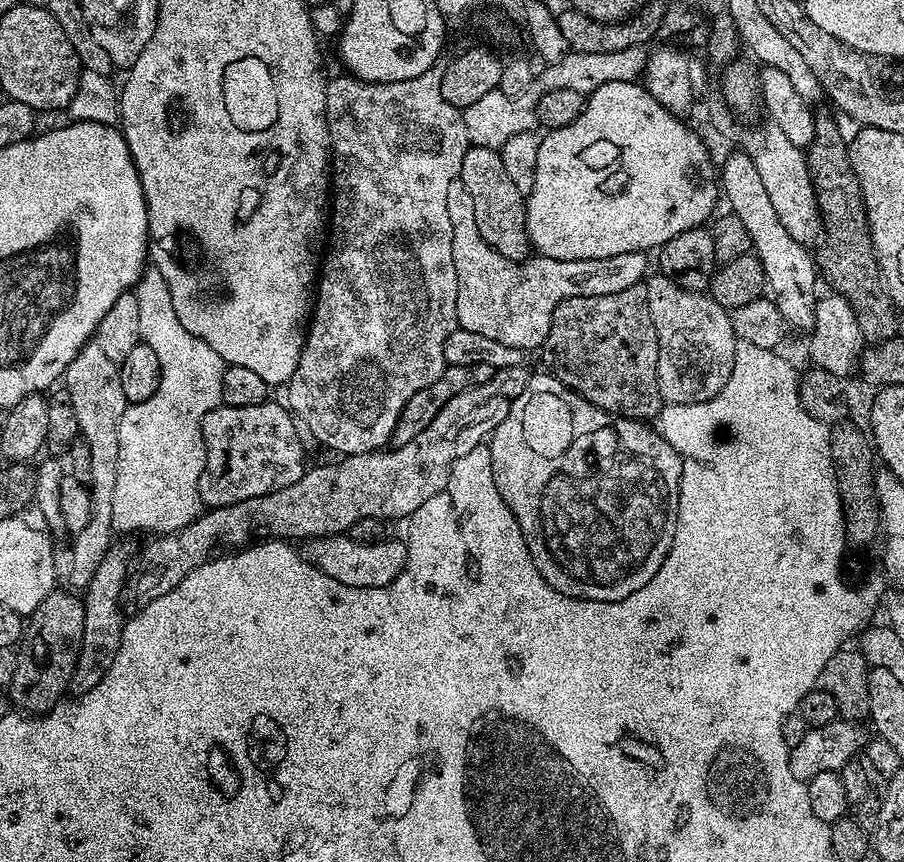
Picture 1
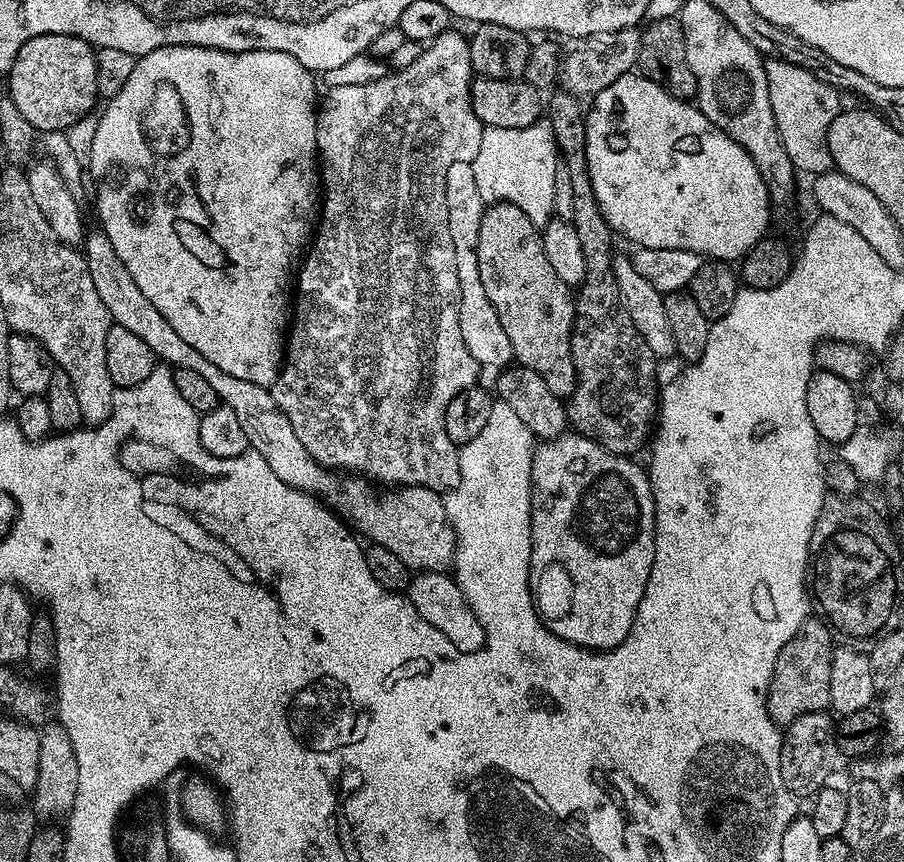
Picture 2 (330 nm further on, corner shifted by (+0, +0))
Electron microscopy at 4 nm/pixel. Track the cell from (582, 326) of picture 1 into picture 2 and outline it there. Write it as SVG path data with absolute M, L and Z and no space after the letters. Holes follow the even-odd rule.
M559 95L552 100L550 119L556 151L562 157L562 167L570 172L574 188L574 214L570 223L574 234L578 234L582 254L586 254L586 278L574 296L576 321L572 327L572 357L576 388L566 400L568 422L579 435L598 442L614 454L632 458L644 443L649 443L658 414L658 358L650 346L646 346L642 334L638 334L630 314L624 309L616 279L612 276L614 233L594 198L594 188L590 186L584 153L586 130L581 119L582 108L580 112L576 105L579 103L572 96Z

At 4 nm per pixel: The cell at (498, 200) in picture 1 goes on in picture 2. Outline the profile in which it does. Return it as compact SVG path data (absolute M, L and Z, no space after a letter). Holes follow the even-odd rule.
M492 202L484 209L482 226L478 230L478 274L482 278L482 287L486 290L486 298L494 306L498 314L498 322L502 322L502 330L506 330L506 338L510 338L512 355L515 363L521 368L534 370L546 386L561 398L572 395L576 388L576 371L572 357L572 327L576 321L576 302L573 289L550 266L546 258L546 250L540 241L541 233L532 219L518 206L503 202Z

